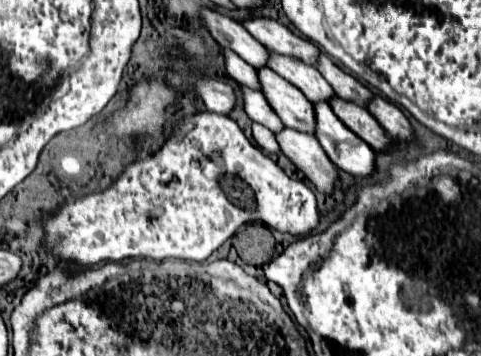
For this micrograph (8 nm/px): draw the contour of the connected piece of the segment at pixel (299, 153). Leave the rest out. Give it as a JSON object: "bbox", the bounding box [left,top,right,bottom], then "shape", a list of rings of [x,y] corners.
{"bbox":[275,127,339,195],"shape":[[[285,127],[275,137],[283,155],[293,161],[299,171],[303,171],[317,191],[323,195],[331,195],[335,191],[339,181],[337,167],[331,163],[331,159],[327,159],[327,153],[313,135]]]}

